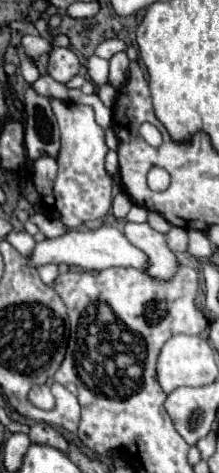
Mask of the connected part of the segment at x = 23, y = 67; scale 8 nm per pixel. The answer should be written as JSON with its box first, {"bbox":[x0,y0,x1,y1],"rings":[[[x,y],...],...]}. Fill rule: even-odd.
{"bbox":[16,45,40,85],"rings":[[[16,45],[16,53],[18,53],[18,57],[20,57],[20,73],[22,73],[22,77],[32,85],[32,83],[38,79],[40,73],[38,73],[34,61],[26,55],[26,51],[24,51],[22,45]]]}

